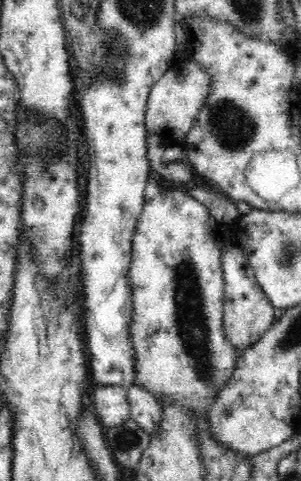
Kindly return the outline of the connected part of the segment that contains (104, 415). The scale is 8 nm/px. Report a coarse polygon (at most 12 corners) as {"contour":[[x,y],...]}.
{"contour":[[96,386],[92,400],[104,427],[131,419],[127,391]]}

